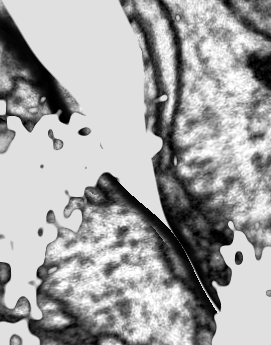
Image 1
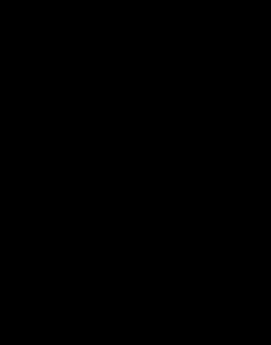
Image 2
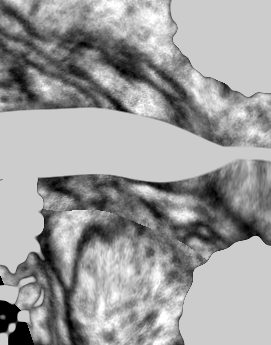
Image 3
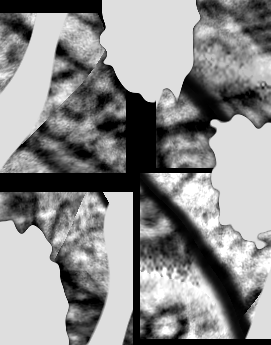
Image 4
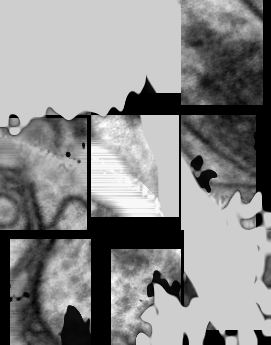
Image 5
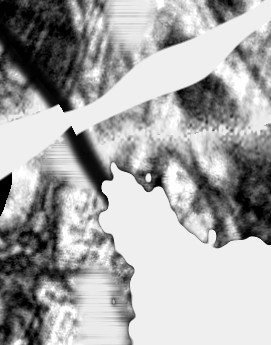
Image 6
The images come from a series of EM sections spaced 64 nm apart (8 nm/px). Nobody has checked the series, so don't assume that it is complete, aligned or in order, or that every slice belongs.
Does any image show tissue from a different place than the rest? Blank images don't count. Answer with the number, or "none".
none

